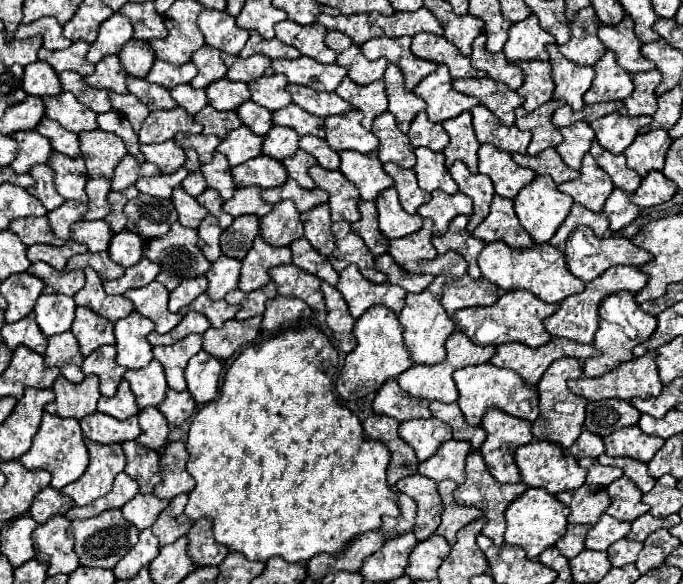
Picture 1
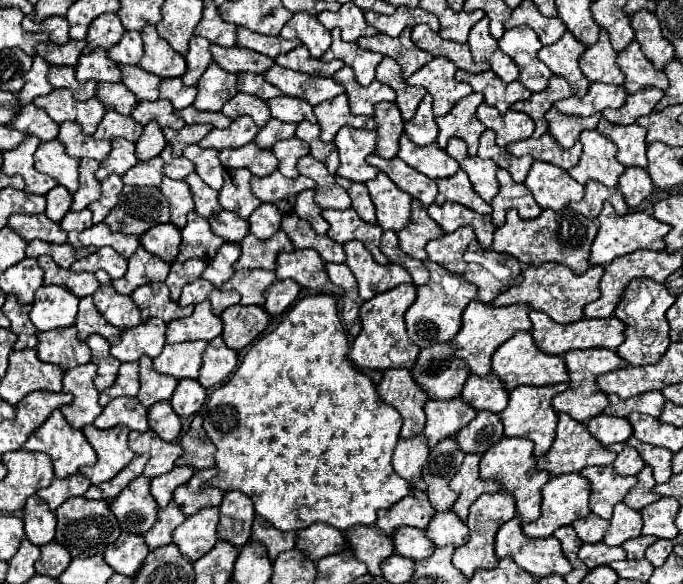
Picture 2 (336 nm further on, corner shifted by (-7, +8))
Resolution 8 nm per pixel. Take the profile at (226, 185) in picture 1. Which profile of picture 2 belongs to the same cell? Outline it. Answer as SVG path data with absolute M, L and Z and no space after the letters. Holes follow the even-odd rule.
M198 144L186 146L184 156L194 162L196 166L196 174L214 190L222 188L222 174L224 174L224 166L218 160L218 150L214 148L200 148Z

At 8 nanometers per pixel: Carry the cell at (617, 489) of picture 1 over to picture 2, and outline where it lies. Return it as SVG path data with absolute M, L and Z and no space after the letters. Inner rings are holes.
M644 466L638 474L638 484L624 496L624 504L634 510L642 510L648 504L660 500L660 494L656 494L652 490L654 486L656 486L656 482L652 478L652 470L650 470L650 466Z

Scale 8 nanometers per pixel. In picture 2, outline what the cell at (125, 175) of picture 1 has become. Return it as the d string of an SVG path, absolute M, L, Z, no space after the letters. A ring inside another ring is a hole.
M118 138L112 142L112 152L108 154L108 158L100 164L98 172L96 172L96 178L98 180L104 180L108 178L110 174L118 174L122 176L124 172L128 172L130 168L134 168L138 164L136 156L134 156L134 144L124 140L124 138Z

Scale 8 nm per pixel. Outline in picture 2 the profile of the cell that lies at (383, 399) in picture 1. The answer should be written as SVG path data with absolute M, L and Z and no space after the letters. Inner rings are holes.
M446 342L442 346L422 350L410 374L414 382L426 390L428 398L452 400L460 396L470 370L466 370L466 364L454 356L452 344Z

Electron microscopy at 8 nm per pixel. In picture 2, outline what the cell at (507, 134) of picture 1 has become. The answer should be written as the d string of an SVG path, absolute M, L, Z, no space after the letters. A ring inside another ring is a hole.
M482 102L478 106L476 114L478 114L480 122L486 128L490 128L490 130L496 132L496 144L502 146L502 148L506 144L510 144L510 142L526 140L534 132L534 122L524 112L508 110L506 114L500 114L494 106L488 106L486 102Z

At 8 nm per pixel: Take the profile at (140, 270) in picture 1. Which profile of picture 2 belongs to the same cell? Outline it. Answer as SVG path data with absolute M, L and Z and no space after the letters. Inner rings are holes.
M142 246L136 250L136 254L128 260L128 272L112 280L112 286L120 294L132 294L138 286L148 282L164 282L170 272L170 264L162 262L158 256L146 252Z

